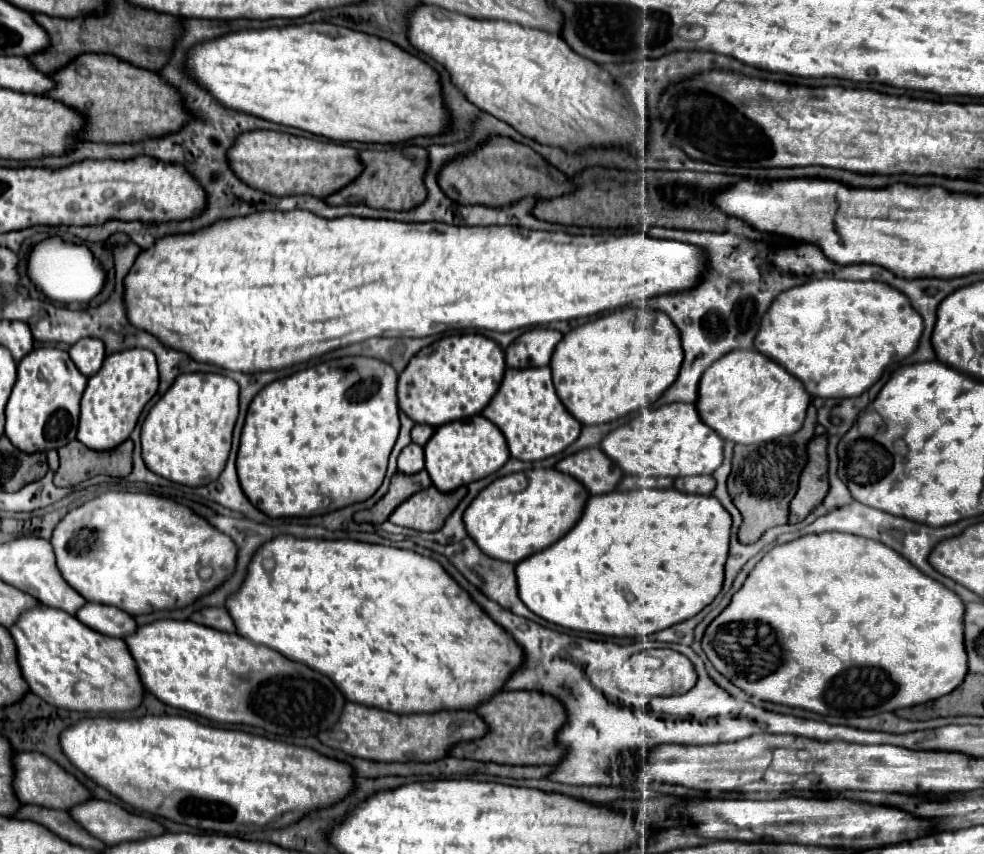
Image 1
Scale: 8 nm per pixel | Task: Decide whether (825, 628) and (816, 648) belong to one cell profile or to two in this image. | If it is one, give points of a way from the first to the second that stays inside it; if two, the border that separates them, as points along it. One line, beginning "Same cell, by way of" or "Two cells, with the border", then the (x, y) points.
Same cell, by way of (822, 639), (814, 645)

